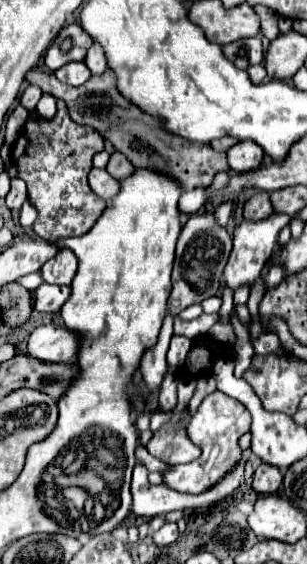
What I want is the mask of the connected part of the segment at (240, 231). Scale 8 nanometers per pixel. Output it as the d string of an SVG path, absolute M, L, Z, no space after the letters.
M272 213L270 217L262 219L262 221L248 221L244 219L236 229L234 229L234 247L232 253L228 257L226 269L224 269L224 279L232 289L238 289L244 283L254 283L260 277L260 271L264 267L264 263L268 261L270 253L274 251L274 245L278 243L278 233L282 227L286 227L290 223L290 215L282 215L282 213Z

